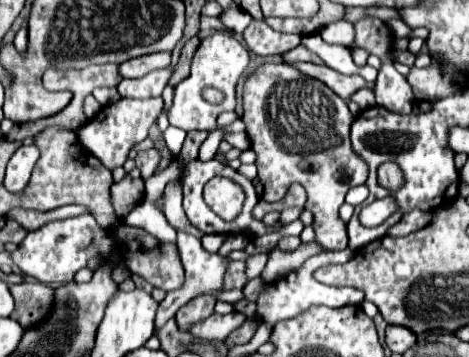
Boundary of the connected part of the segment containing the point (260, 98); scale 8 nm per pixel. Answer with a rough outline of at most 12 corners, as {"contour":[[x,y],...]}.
{"contour":[[292,65],[246,79],[254,187],[308,193],[316,241],[346,249],[338,217],[368,165],[354,115]]}

